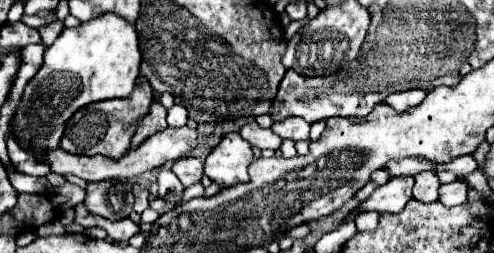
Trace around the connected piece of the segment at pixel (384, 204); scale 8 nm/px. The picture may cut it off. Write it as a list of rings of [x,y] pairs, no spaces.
[[[392,177],[386,185],[378,187],[364,203],[360,203],[348,217],[342,219],[342,223],[348,223],[350,219],[356,219],[356,215],[366,211],[378,211],[378,213],[400,213],[404,205],[410,201],[414,177]]]

